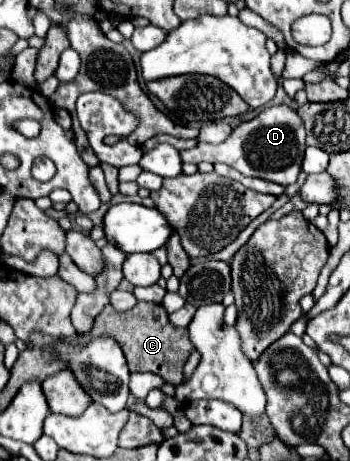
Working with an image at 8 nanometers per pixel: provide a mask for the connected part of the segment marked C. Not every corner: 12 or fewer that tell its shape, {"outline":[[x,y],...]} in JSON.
{"outline":[[165,308],[101,310],[91,334],[113,336],[131,372],[181,384],[195,346]]}

